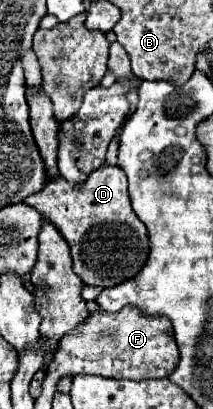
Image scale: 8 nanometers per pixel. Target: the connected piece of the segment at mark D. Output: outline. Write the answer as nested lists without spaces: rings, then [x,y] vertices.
[[[104,162],[98,170],[94,170],[86,178],[86,182],[76,184],[76,186],[70,184],[66,178],[56,176],[38,194],[28,196],[24,202],[34,206],[52,226],[58,228],[58,232],[64,236],[64,240],[70,246],[70,254],[72,254],[72,260],[74,260],[74,272],[88,286],[110,288],[110,286],[122,284],[122,282],[134,278],[142,270],[146,260],[148,260],[150,244],[148,244],[146,226],[130,210],[130,198],[128,198],[128,188],[126,188],[126,174],[118,166],[110,166],[108,162]]]

